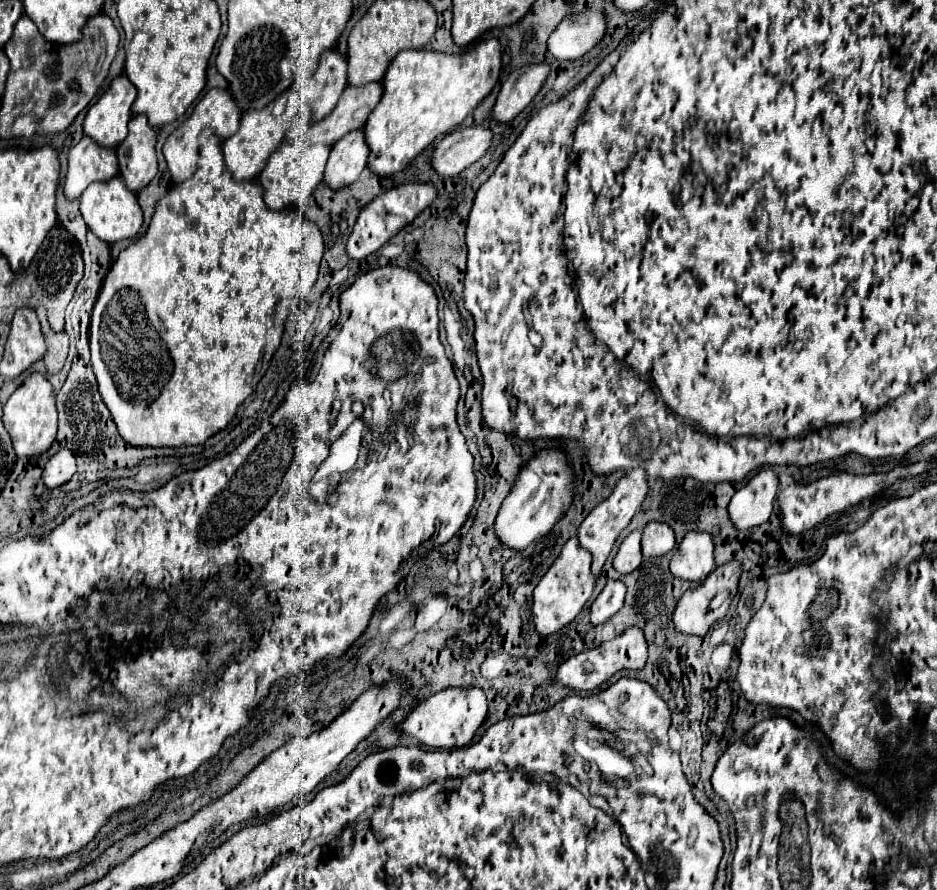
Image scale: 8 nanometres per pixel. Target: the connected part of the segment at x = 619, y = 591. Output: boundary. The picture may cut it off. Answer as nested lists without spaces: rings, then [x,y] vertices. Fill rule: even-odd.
[[[608,581],[606,587],[602,589],[602,593],[594,599],[592,607],[590,607],[590,619],[594,625],[600,625],[604,621],[608,621],[614,613],[620,611],[620,607],[624,605],[624,597],[626,597],[626,585],[624,581]]]

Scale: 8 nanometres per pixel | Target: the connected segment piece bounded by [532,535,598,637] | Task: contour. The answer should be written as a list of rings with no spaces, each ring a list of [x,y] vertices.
[[[570,537],[566,545],[562,547],[562,553],[558,559],[552,563],[552,567],[546,571],[546,575],[540,579],[538,587],[534,589],[534,605],[532,605],[532,615],[536,623],[536,631],[542,637],[548,637],[556,633],[558,629],[566,627],[574,617],[582,611],[584,603],[590,599],[594,585],[596,585],[596,575],[592,573],[592,555],[588,549],[584,549],[578,541],[578,537]]]

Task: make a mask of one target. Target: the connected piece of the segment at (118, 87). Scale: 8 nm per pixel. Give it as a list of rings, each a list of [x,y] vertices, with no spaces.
[[[126,75],[116,77],[108,91],[88,109],[84,135],[102,147],[118,147],[128,135],[128,121],[136,95],[138,91]]]

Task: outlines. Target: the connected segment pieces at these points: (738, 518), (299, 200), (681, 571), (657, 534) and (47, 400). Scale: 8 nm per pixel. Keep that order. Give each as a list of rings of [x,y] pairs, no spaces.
[[[762,469],[742,489],[738,489],[730,501],[730,517],[736,529],[746,531],[766,523],[774,511],[778,487],[778,475],[772,469]]]
[[[286,141],[282,143],[272,157],[268,159],[264,171],[260,173],[258,181],[264,187],[264,201],[270,209],[280,211],[284,207],[295,205],[304,210],[316,189],[316,185],[322,181],[322,173],[328,161],[328,153],[330,153],[332,145],[322,145],[322,143],[310,143],[304,145],[302,141]]]
[[[690,531],[682,539],[678,551],[670,559],[670,571],[674,577],[704,581],[714,569],[714,541],[710,533]]]
[[[652,521],[642,531],[642,553],[644,557],[666,555],[676,545],[676,535],[668,523]]]
[[[30,373],[28,379],[10,395],[10,399],[4,405],[4,427],[12,437],[14,453],[18,459],[22,457],[36,457],[42,455],[52,447],[56,441],[58,431],[58,413],[54,405],[54,391],[50,381],[40,373]]]

